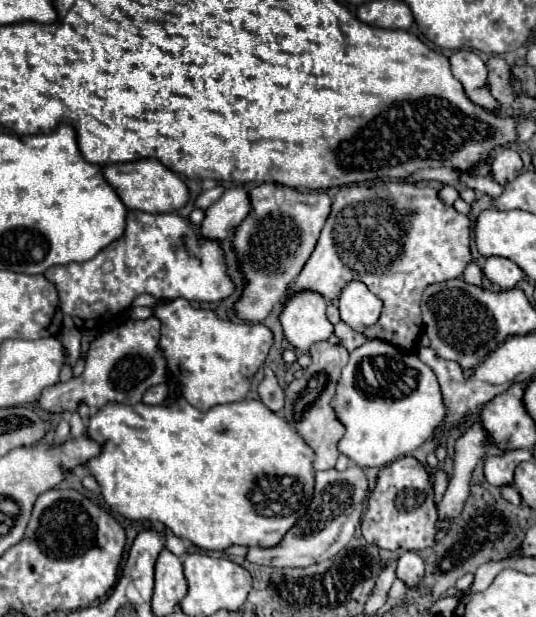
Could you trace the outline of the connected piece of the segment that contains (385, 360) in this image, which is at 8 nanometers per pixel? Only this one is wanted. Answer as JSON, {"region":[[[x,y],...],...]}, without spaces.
{"region":[[[380,339],[366,341],[350,353],[332,407],[346,427],[338,451],[360,467],[384,467],[422,447],[446,415],[434,371],[414,353]]]}

